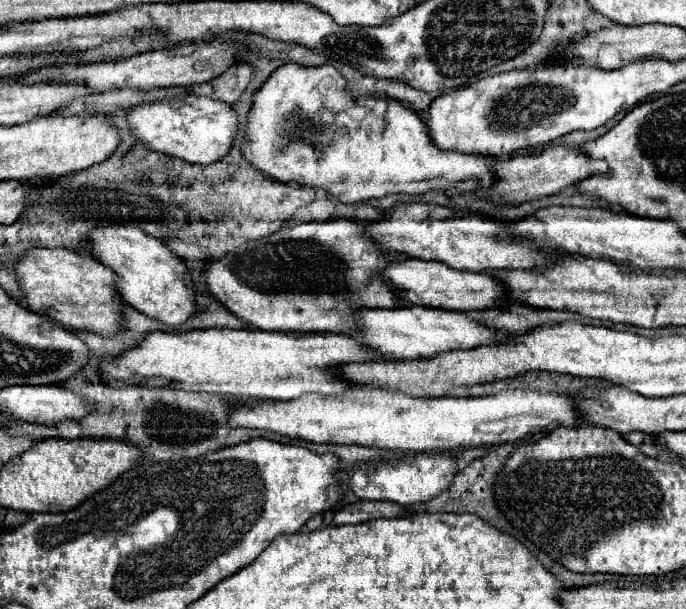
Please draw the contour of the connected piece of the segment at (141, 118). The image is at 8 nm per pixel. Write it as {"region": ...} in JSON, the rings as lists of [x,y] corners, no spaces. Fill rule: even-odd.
{"region":[[[187,96],[187,98],[167,98],[153,104],[141,104],[127,114],[127,122],[137,140],[147,148],[181,158],[193,164],[215,164],[229,154],[235,134],[239,132],[237,112],[219,100]]]}

